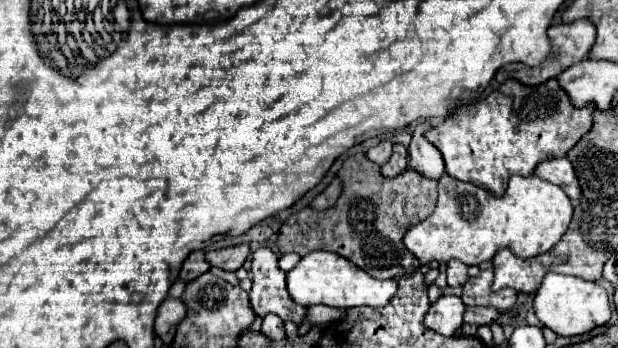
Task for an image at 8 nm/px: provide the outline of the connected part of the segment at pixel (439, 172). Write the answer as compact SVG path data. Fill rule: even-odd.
M418 123L412 135L412 143L408 147L408 155L410 155L410 165L414 171L418 171L422 177L428 179L440 179L444 175L444 161L440 151L426 141L424 133L430 129L428 123Z

